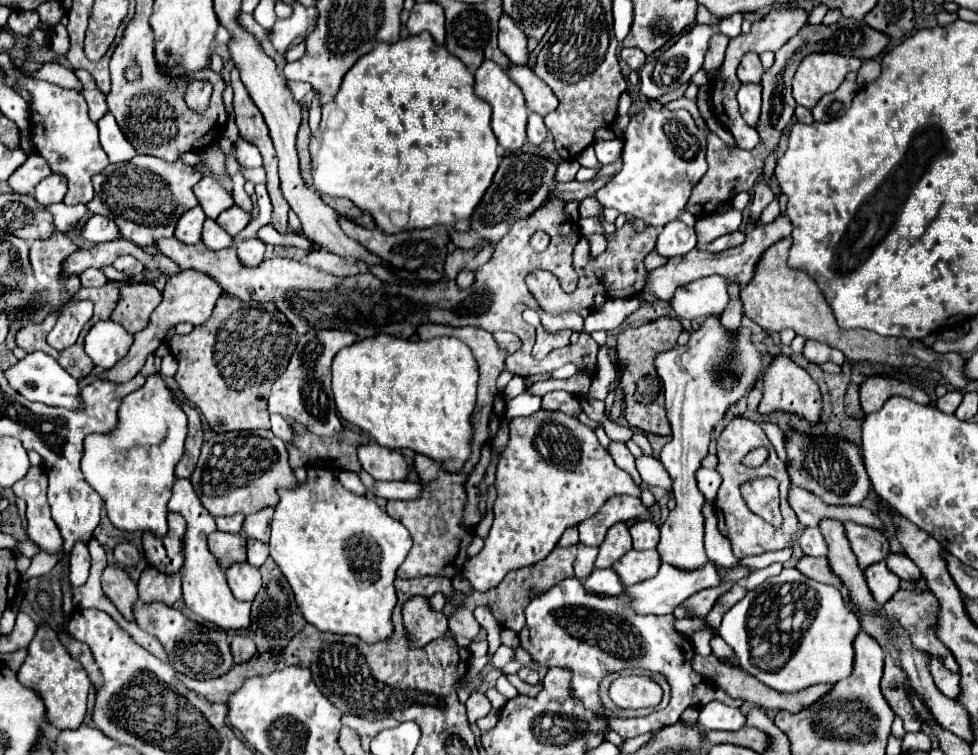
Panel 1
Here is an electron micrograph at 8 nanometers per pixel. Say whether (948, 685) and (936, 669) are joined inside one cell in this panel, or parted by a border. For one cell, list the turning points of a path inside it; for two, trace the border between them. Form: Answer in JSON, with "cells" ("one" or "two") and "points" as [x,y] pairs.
{"cells":"one","points":[[948,683]]}

